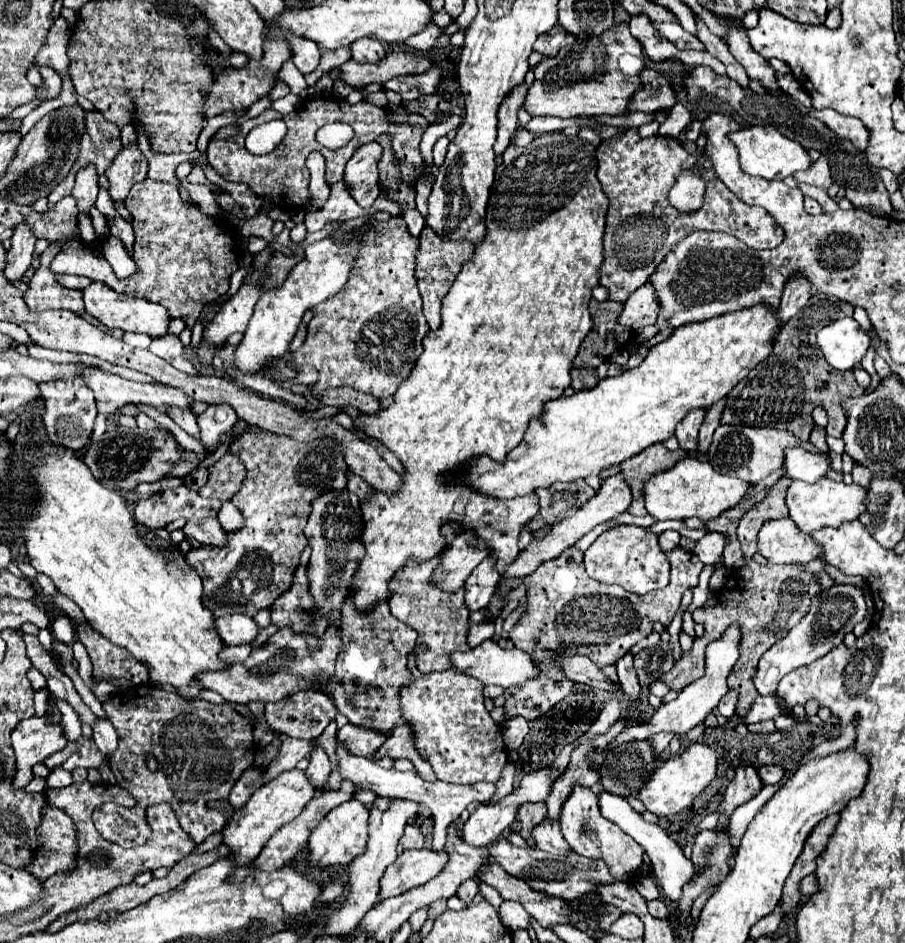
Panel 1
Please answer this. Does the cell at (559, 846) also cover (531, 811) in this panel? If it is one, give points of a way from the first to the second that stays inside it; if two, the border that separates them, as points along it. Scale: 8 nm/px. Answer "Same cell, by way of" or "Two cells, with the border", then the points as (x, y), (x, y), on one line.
Two cells, with the border (534, 847), (535, 843), (531, 838), (532, 827), (535, 827), (538, 823), (543, 822), (543, 820), (547, 816)

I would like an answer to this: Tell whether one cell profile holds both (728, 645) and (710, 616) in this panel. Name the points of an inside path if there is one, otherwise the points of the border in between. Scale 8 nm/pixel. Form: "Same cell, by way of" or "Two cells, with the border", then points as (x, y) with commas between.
Two cells, with the border (705, 660), (708, 645), (712, 641), (721, 639), (721, 636), (731, 626), (738, 626), (741, 633), (739, 659), (732, 667), (730, 673)

